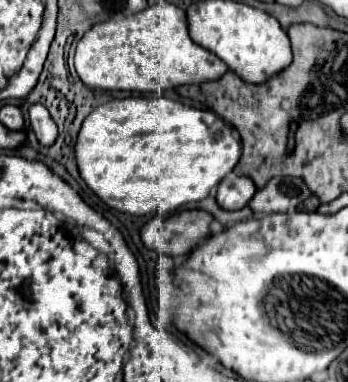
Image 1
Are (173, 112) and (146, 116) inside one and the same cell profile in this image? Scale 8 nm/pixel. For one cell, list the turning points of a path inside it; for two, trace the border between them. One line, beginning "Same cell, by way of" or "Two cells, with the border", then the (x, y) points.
Same cell, by way of (166, 120)

